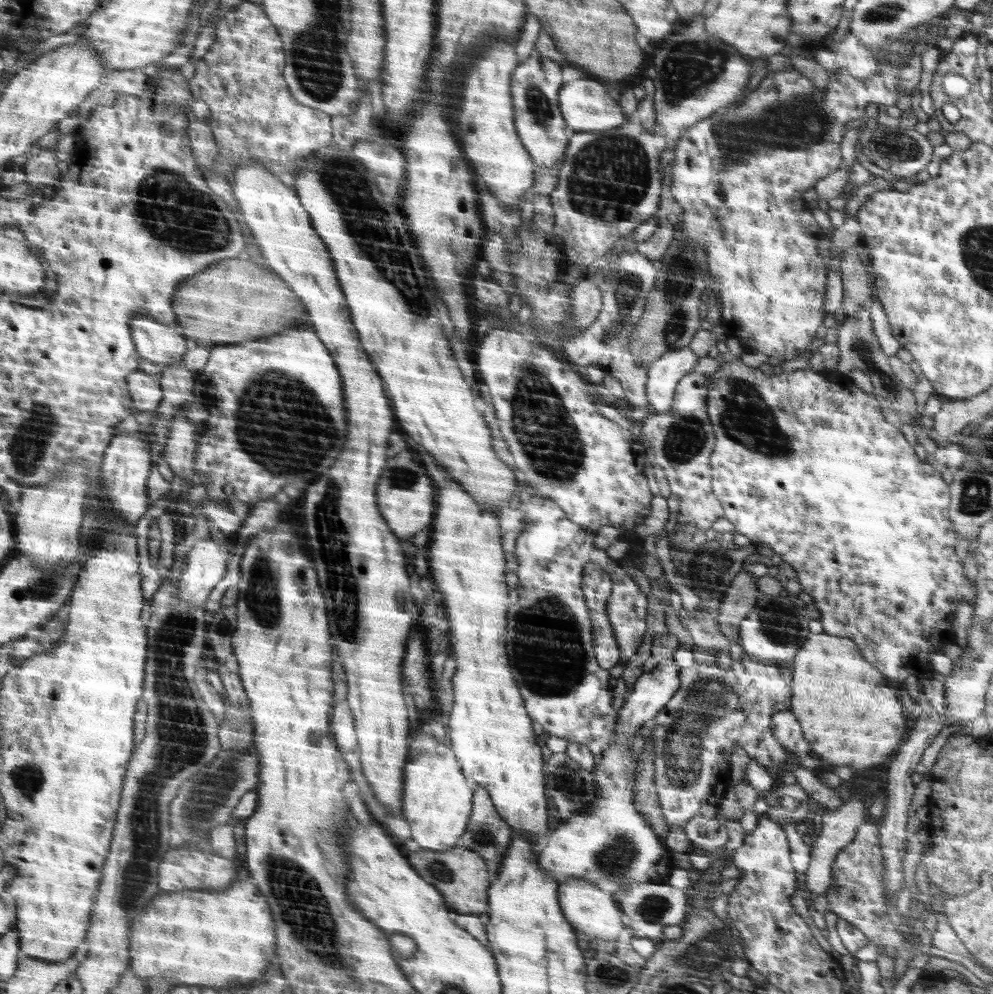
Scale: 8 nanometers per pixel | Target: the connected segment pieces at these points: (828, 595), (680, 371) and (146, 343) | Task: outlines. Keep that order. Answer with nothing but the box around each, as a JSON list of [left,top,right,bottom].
[[704,359,976,680],[648,348,698,412],[132,313,191,368]]

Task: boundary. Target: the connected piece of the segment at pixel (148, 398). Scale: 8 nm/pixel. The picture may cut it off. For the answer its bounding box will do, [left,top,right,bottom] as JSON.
[128,370,165,411]

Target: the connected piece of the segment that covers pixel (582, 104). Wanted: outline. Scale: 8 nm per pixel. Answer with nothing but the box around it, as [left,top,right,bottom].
[559,77,625,133]

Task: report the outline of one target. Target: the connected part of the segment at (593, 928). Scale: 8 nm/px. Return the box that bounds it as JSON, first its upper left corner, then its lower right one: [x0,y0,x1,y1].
[559,878,624,941]

